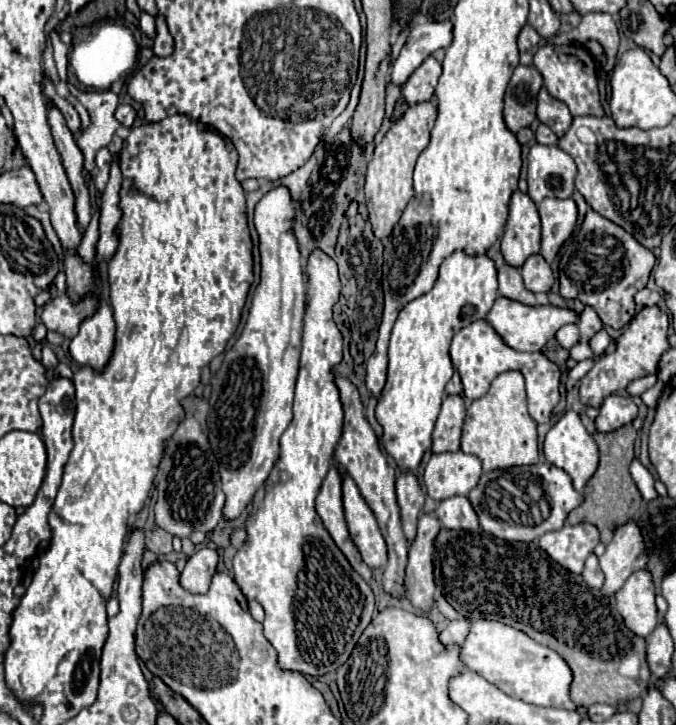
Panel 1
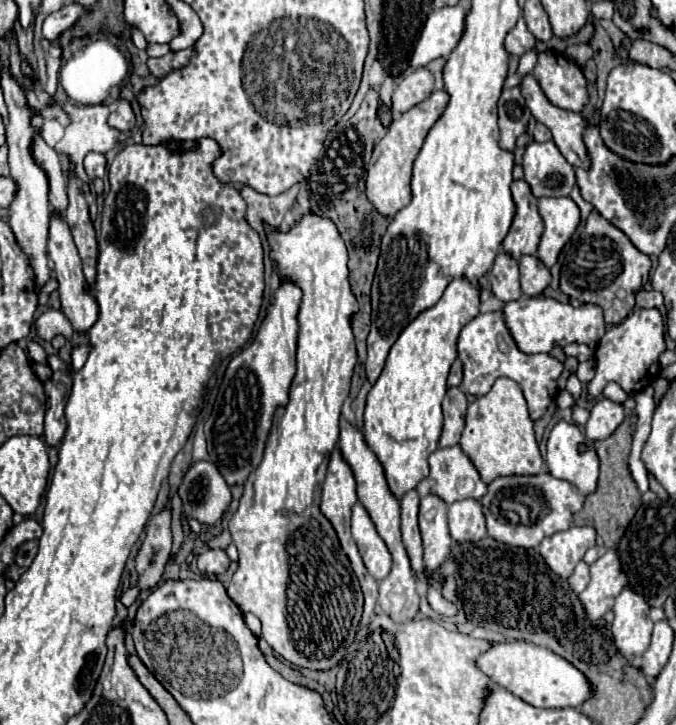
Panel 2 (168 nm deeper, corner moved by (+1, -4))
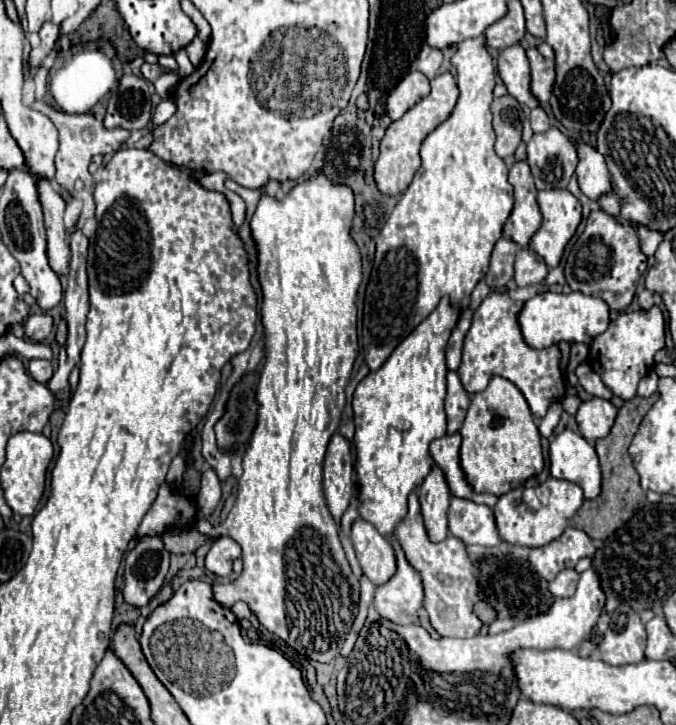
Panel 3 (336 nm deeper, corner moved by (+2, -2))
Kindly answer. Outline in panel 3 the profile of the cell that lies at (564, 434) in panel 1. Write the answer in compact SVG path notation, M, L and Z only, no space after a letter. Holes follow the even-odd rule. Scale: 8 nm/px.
M564 430L550 440L550 474L554 478L570 480L584 490L584 498L596 498L600 494L600 466L594 444L588 442L582 434Z

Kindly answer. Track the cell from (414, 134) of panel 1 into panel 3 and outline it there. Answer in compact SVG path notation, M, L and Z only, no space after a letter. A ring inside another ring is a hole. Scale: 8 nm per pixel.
M442 74L442 76L434 78L430 82L430 86L432 86L432 92L426 98L422 98L416 106L412 106L400 120L392 122L386 128L384 138L380 140L380 156L378 156L376 164L374 164L374 180L376 180L376 186L378 186L378 190L382 194L398 196L398 194L402 194L410 186L416 170L420 168L420 154L418 154L418 150L420 150L422 140L440 122L444 122L450 116L456 100L458 100L458 86L456 86L452 74Z

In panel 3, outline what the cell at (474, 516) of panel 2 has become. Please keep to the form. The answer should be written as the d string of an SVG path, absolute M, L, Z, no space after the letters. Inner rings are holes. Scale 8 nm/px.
M452 498L448 510L448 528L450 534L460 538L464 544L498 546L502 542L490 506L476 504L472 500Z

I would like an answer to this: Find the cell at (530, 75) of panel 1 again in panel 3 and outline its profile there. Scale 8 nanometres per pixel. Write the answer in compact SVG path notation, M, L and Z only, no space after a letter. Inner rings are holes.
M510 94L500 96L492 102L494 114L494 130L496 130L496 154L504 160L514 156L516 146L522 140L522 118L520 118L520 102Z

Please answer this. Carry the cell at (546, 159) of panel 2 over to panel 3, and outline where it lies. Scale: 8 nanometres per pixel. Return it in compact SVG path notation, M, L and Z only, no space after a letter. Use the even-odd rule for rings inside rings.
M552 126L548 132L532 136L532 140L528 142L528 160L526 162L532 170L536 188L538 190L554 190L554 188L566 188L568 186L568 182L574 174L574 168L578 164L578 156L576 156L572 142L558 128Z

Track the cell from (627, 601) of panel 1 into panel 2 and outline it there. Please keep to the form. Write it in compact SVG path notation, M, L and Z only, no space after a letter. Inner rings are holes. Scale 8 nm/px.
M625 588L613 604L613 640L621 656L631 662L639 664L643 652L647 650L647 644L651 642L651 628L653 622L649 618L649 606L643 600L643 596L631 592L631 588Z

